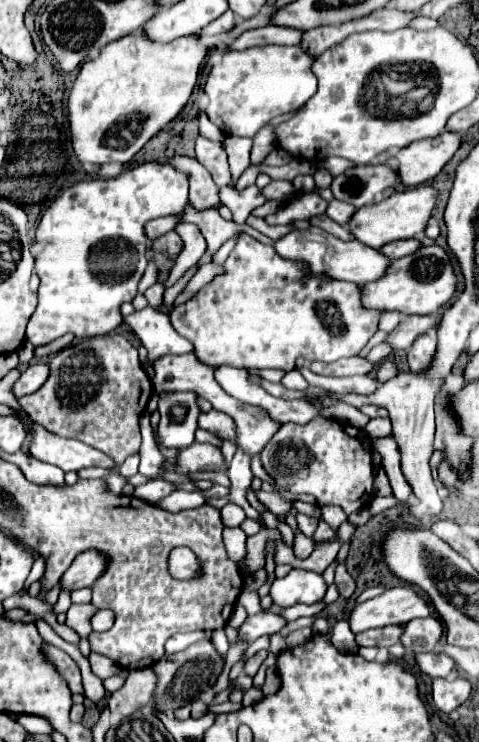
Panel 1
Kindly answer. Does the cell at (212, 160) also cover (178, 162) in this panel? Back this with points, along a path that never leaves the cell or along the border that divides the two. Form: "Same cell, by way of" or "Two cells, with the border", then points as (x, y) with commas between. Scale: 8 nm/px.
Two cells, with the border (196, 158), (209, 171), (209, 174), (211, 174), (212, 179), (215, 181), (215, 184), (217, 184), (217, 186), (220, 187)

